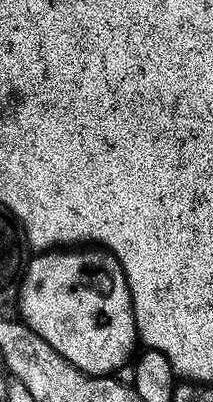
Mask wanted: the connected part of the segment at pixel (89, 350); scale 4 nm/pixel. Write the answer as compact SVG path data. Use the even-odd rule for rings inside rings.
M60 247L55 251L37 252L35 256L36 258L33 261L31 258L27 262L24 271L24 280L20 282L18 313L24 324L29 325L38 335L42 335L42 339L46 339L46 343L50 343L54 351L58 351L58 354L62 355L63 359L68 360L69 363L84 373L112 375L117 372L115 369L122 368L124 364L127 366L130 358L133 356L132 348L137 348L138 338L136 336L136 320L134 319L134 311L132 310L132 296L130 295L130 287L128 286L128 276L124 274L124 268L120 266L118 259L114 259L114 255L109 253L107 249L99 247Z

